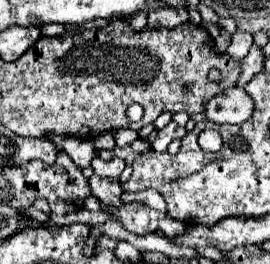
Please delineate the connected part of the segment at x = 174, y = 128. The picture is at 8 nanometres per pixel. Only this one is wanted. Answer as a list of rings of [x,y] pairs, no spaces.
[[[170,121],[164,129],[158,131],[156,139],[152,141],[152,149],[158,151],[158,153],[162,153],[162,151],[166,151],[166,147],[168,147],[174,139],[184,139],[184,135],[186,135],[186,129],[180,127],[180,125],[176,125],[174,121]]]

